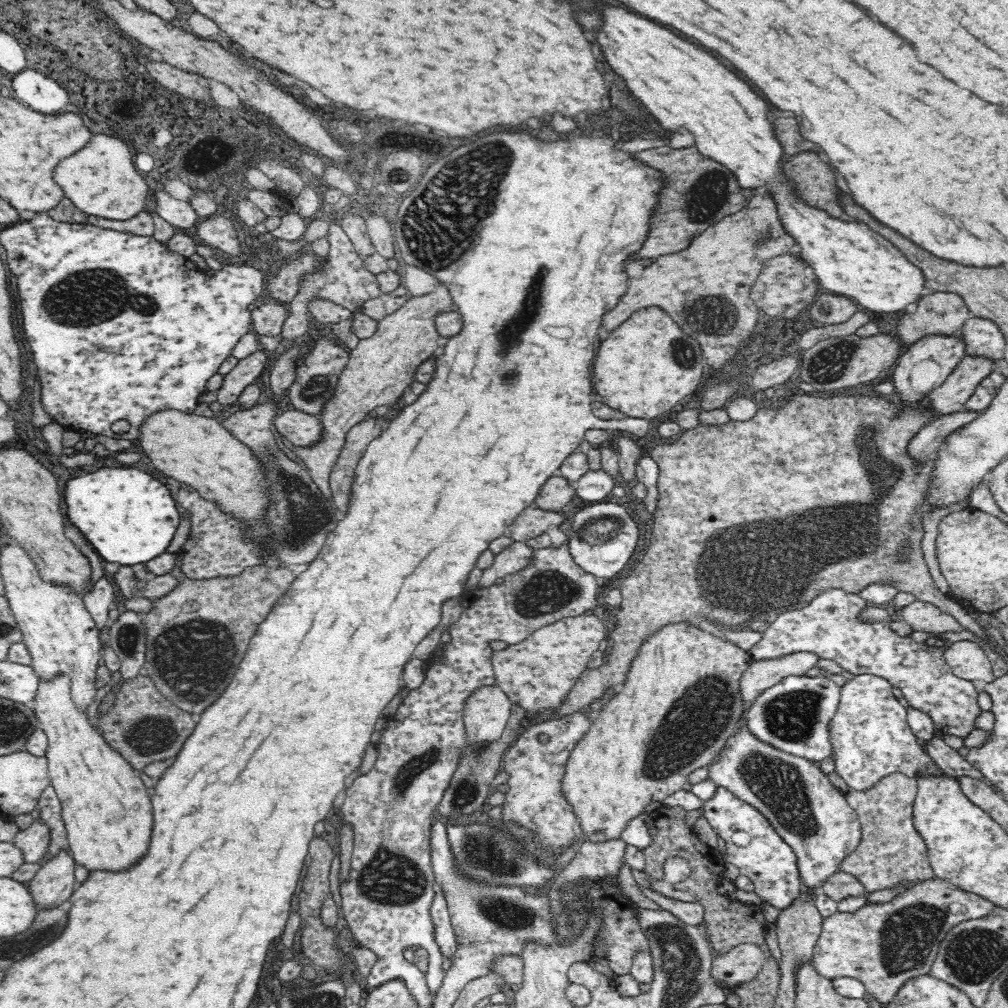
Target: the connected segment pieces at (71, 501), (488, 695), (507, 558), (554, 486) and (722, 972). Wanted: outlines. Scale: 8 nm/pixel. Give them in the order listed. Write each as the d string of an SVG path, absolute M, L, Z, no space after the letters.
M102 466L90 474L72 478L64 488L64 502L66 502L66 516L74 528L78 528L92 548L106 560L120 565L143 564L144 561L158 556L170 544L172 536L178 528L178 508L172 500L170 492L164 484L154 480L150 474L128 468L128 466Z
M496 685L474 689L463 702L463 723L470 746L486 746L500 739L512 705Z
M513 542L500 554L495 555L494 562L489 569L483 570L479 580L479 587L489 587L507 574L522 570L530 564L533 549L524 542Z
M555 475L544 483L535 498L535 503L542 510L557 512L573 499L576 499L573 483Z
M740 942L728 954L719 956L712 964L712 975L716 981L725 980L731 986L752 980L766 960L765 952L754 944Z

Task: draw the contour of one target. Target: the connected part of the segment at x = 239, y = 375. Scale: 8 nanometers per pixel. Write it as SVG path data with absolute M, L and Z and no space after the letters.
M255 351L238 360L234 367L223 376L222 384L215 390L217 401L226 408L235 408L235 400L245 386L254 384L266 366L266 352Z

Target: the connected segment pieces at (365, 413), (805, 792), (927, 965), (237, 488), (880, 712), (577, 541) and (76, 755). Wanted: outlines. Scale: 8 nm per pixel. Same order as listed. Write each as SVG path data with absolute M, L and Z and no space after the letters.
M436 282L436 292L409 299L392 314L387 314L382 320L378 321L376 332L365 339L360 339L356 348L350 350L348 364L340 371L335 389L329 399L325 400L324 408L320 412L319 424L321 424L321 435L317 443L310 443L306 446L296 446L285 438L283 441L286 448L289 448L296 456L302 460L302 464L306 466L311 479L318 485L329 500L331 500L329 487L329 474L342 450L344 439L348 431L356 424L368 419L370 412L374 410L382 411L400 398L404 388L409 386L415 380L415 372L417 368L432 356L432 352L438 346L438 331L434 326L434 317L440 311L456 310L450 293L442 283Z
M743 722L728 738L718 761L707 768L707 781L722 785L738 798L754 805L774 825L776 832L788 843L798 859L803 889L815 893L824 880L839 870L842 860L848 858L862 840L862 821L848 804L845 793L832 785L828 775L820 771L818 764L808 759L790 755L757 738Z
M943 878L927 880L897 894L886 904L872 904L854 912L838 912L822 922L822 932L811 960L822 978L854 978L865 986L867 997L888 1004L912 978L930 975L940 942L955 924L982 918L993 910L992 901L967 892Z
M174 408L148 414L140 424L140 436L136 438L136 444L160 472L176 478L178 482L186 482L194 486L206 500L218 502L218 505L222 504L228 512L236 512L238 516L246 520L256 518L262 512L266 498L264 494L260 494L260 474L258 474L256 460L245 444L236 440L228 430L222 428L219 416L208 418L199 416L195 412L192 414L180 412Z
M870 674L854 676L841 687L839 705L829 722L828 732L834 770L847 782L849 788L864 790L876 785L883 776L893 772L899 772L914 779L918 776L932 778L947 776L928 754L924 743L912 732L907 723L907 708L900 704L898 698L892 693L892 688L892 684L886 678Z
M600 501L587 505L579 505L574 516L572 528L574 533L568 539L568 548L574 561L587 573L603 579L612 579L620 574L630 556L634 554L641 529L627 510L627 505L612 501Z
M56 674L56 676L48 678L48 680L40 678L36 694L31 703L35 719L37 720L38 729L43 730L48 738L48 748L46 748L45 753L45 757L47 758L47 773L51 780L51 787L56 791L60 801L61 815L67 834L67 843L70 845L70 854L74 860L82 864L82 866L85 866L89 871L122 870L122 868L128 868L130 864L134 864L134 862L142 856L142 852L146 852L146 848L148 848L153 822L153 808L149 797L150 791L144 787L142 780L138 777L138 772L132 768L132 765L126 761L120 753L112 748L112 746L109 746L106 743L106 740L102 737L101 731L97 728L97 725L88 717L86 709L80 709L80 707L76 705L72 691L71 679L66 674Z

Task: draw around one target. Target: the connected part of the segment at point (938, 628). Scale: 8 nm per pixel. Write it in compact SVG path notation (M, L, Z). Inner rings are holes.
M921 600L908 604L900 612L912 631L946 633L960 632L963 629L954 616L942 612L942 609Z

